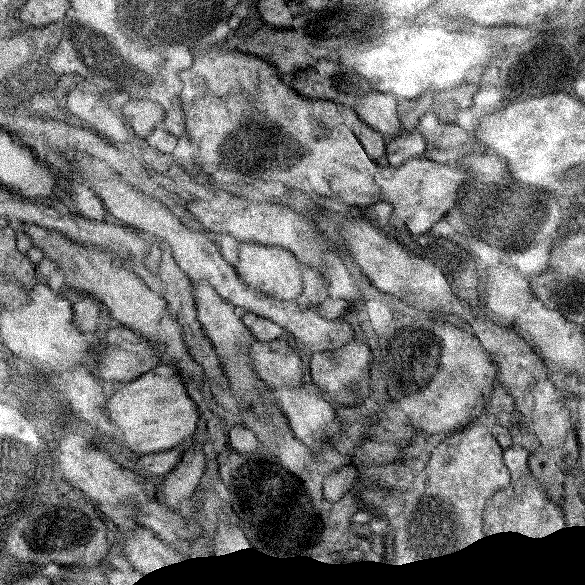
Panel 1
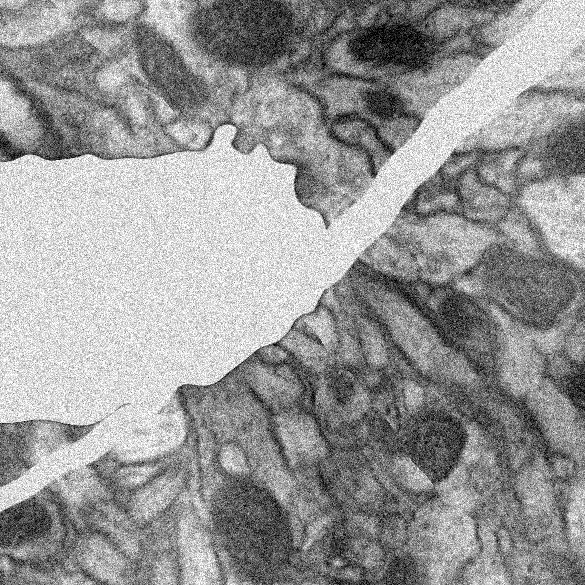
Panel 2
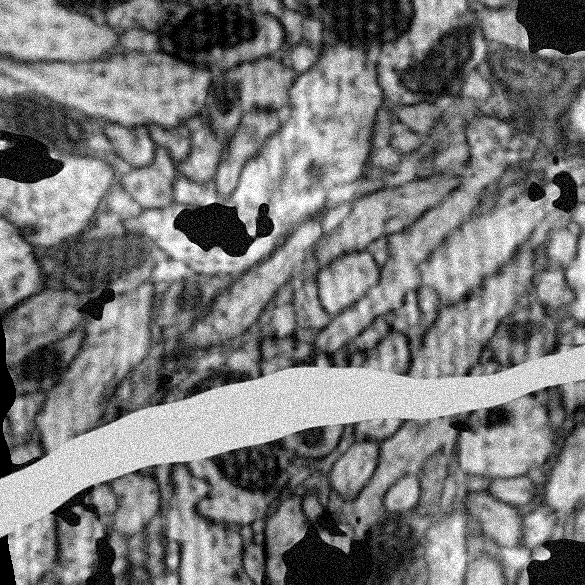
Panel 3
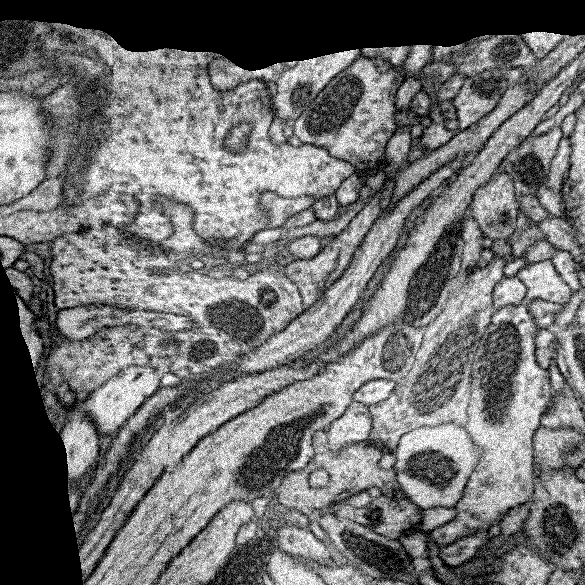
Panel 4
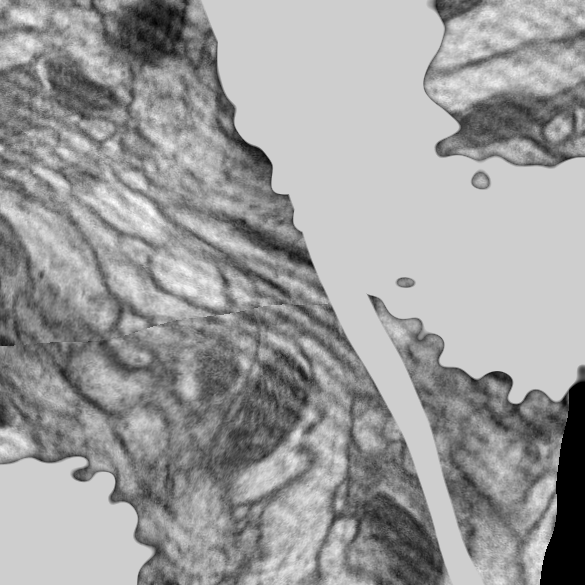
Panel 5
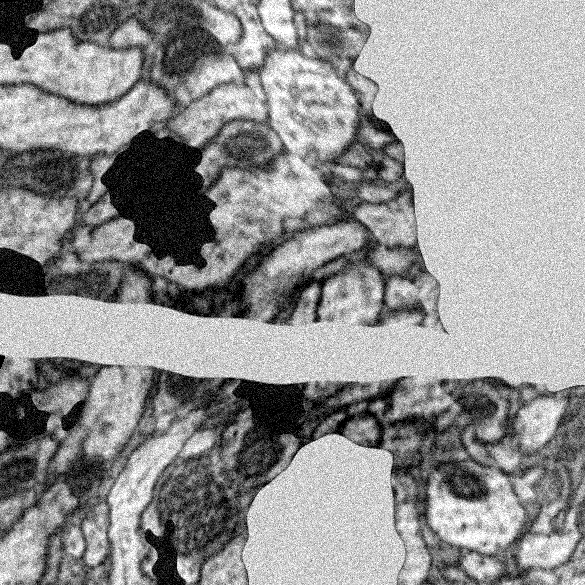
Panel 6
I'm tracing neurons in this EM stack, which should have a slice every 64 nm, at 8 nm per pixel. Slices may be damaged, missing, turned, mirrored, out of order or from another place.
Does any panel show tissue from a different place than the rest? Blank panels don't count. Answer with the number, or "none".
4

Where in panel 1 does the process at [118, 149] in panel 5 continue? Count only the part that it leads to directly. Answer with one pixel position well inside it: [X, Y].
[159, 139]

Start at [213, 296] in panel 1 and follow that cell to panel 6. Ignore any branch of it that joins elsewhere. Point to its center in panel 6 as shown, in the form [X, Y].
[377, 407]

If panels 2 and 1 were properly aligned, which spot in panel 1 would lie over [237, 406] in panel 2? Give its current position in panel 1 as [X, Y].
[240, 389]

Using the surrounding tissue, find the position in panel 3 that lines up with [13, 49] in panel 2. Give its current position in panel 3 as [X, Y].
[579, 59]

